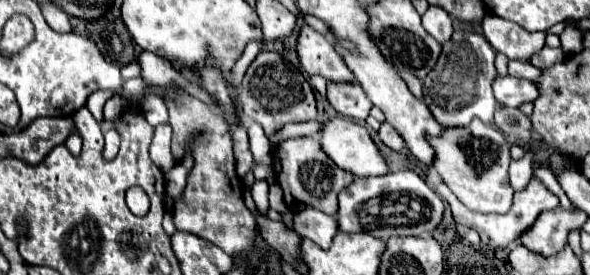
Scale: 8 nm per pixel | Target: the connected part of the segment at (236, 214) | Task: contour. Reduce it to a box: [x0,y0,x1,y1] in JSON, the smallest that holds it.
[159,83,257,255]

